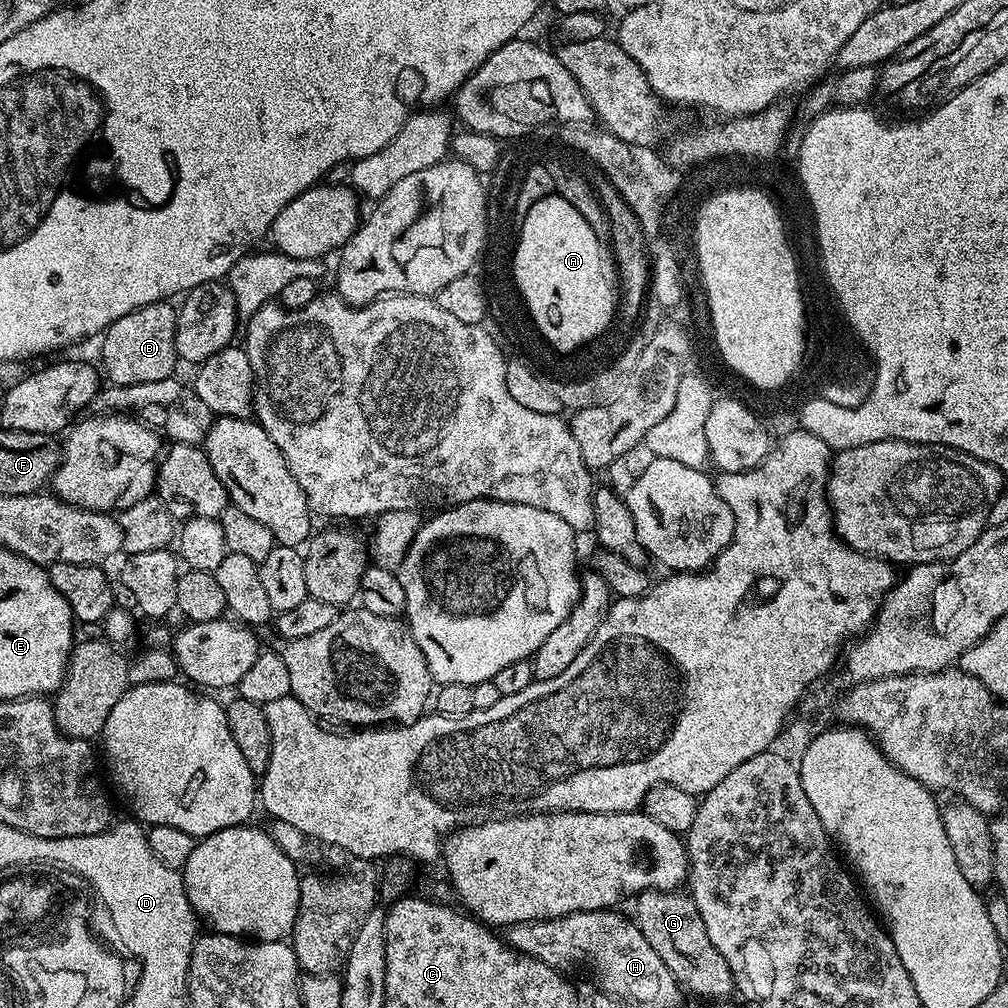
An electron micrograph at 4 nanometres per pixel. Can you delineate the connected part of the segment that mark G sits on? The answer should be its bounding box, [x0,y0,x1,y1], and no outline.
[634,890,736,1000]

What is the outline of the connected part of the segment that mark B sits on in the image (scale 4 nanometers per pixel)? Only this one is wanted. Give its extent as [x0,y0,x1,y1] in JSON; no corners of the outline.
[100,303,178,385]

